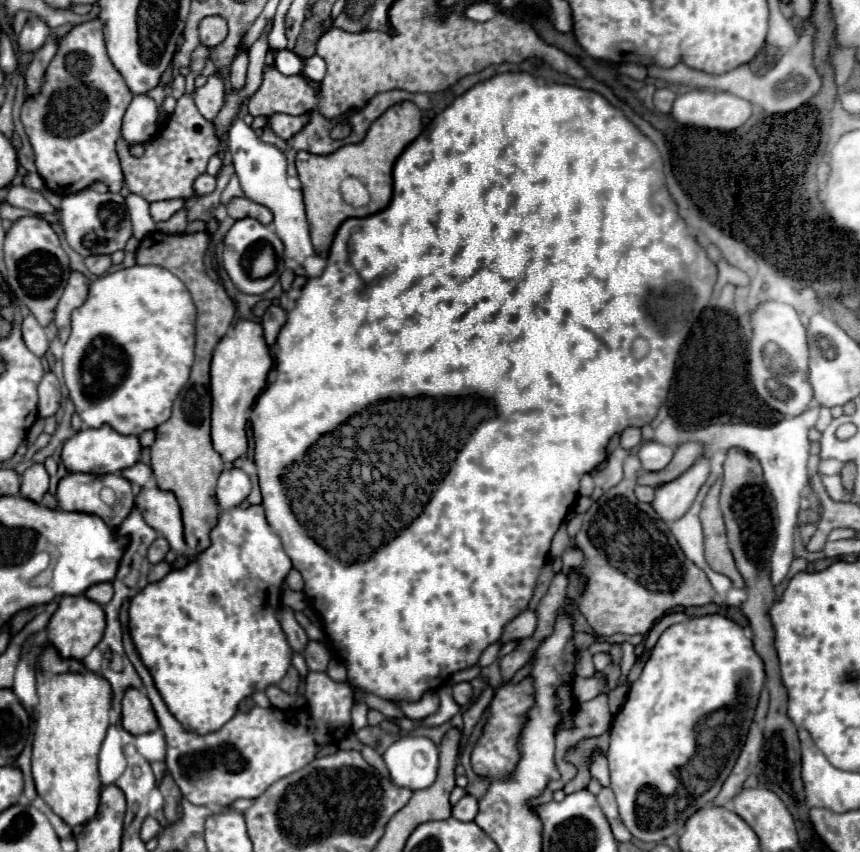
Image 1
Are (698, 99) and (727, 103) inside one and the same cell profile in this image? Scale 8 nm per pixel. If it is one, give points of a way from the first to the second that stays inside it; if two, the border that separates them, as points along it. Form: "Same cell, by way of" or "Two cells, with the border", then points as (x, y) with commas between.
Same cell, by way of (710, 105)

